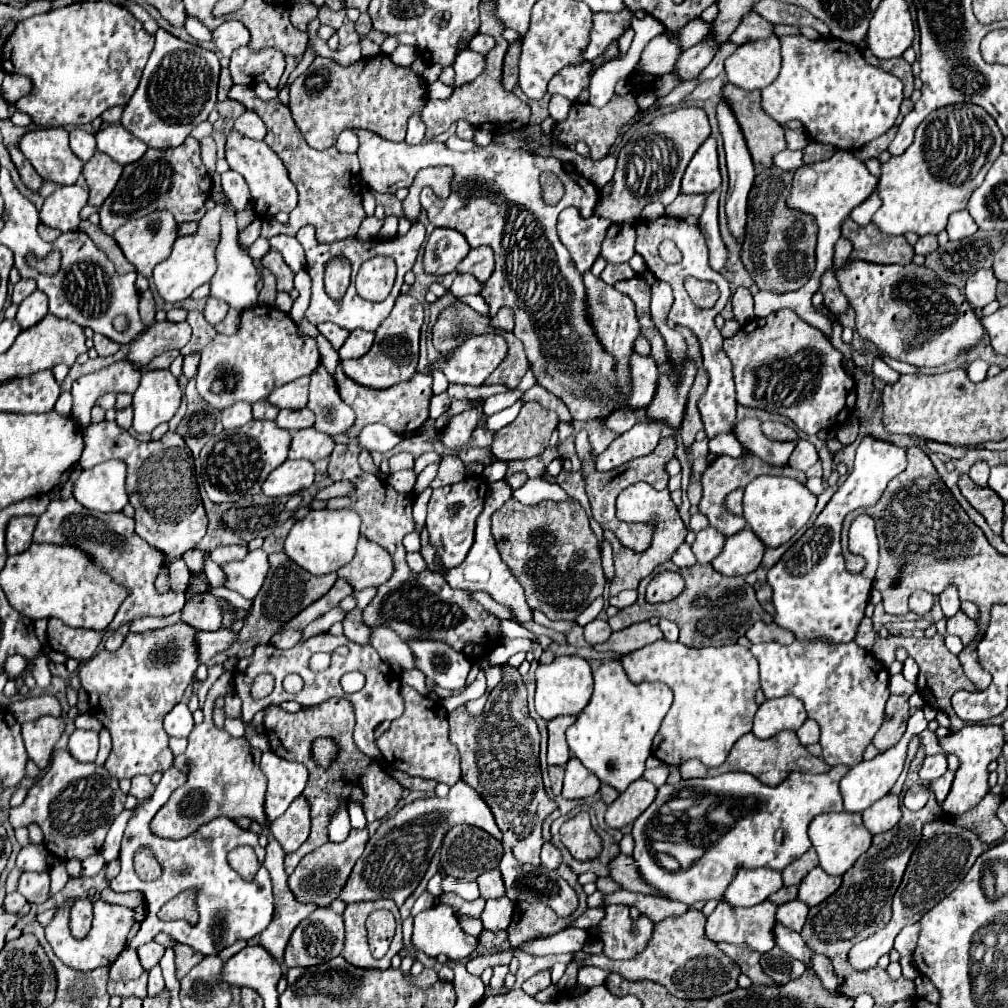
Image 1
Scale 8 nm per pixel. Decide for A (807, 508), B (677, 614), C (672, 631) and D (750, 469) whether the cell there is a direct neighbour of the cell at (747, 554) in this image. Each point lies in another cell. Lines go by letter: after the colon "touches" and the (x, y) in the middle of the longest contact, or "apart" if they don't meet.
A: touches (756, 536)
B: touches (724, 574)
C: apart
D: touches (736, 532)

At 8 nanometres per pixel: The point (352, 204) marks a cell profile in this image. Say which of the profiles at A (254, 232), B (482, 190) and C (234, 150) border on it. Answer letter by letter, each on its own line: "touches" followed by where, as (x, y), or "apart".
A: touches (260, 228)
B: touches (359, 165)
C: touches (286, 171)

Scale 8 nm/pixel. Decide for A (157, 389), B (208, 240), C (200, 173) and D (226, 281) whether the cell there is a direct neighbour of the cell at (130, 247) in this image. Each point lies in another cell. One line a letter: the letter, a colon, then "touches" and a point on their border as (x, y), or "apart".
A: apart
B: touches (166, 258)
C: touches (147, 215)
D: apart

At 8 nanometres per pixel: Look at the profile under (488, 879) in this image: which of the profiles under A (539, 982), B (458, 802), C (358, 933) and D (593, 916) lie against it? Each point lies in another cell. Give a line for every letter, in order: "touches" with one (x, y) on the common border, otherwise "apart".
A: apart
B: apart
C: apart
D: apart

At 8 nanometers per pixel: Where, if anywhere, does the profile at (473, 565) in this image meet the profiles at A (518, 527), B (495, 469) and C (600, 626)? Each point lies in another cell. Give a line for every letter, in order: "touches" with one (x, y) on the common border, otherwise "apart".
A: touches (502, 558)
B: touches (496, 480)
C: apart

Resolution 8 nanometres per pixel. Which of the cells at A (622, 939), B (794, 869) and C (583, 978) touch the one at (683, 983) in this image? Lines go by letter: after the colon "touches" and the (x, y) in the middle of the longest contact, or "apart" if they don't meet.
A: touches (635, 955)
B: apart
C: touches (597, 967)

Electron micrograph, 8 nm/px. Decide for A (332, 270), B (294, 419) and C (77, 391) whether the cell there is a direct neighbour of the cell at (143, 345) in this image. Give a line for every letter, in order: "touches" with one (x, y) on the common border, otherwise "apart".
A: apart
B: apart
C: touches (134, 364)

